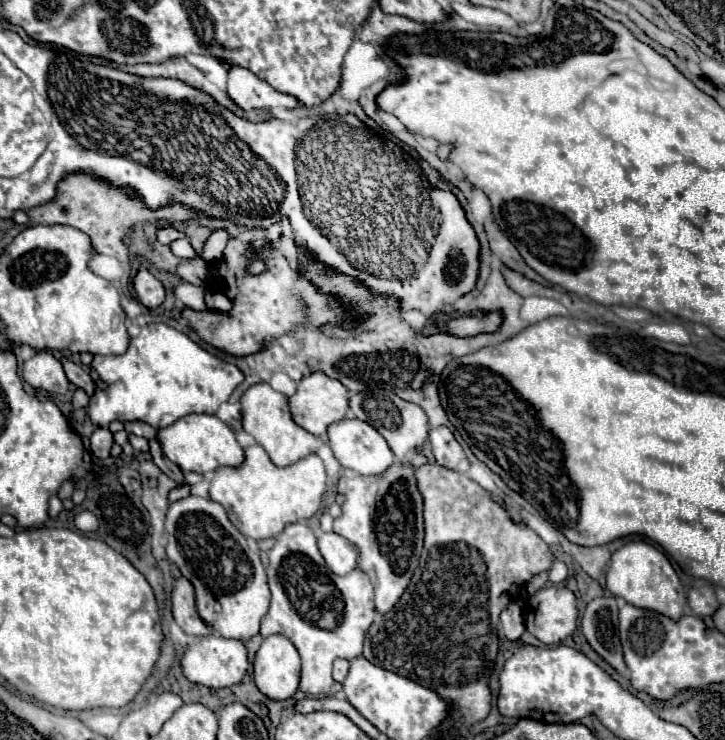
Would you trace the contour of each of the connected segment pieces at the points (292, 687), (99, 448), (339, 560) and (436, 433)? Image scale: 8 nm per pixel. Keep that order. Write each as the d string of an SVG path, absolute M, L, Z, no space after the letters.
M273 634L263 638L253 668L257 688L271 700L287 700L299 688L301 660L297 648L287 636Z
M97 428L91 436L91 452L97 458L107 458L109 450L113 446L113 434L109 428Z
M329 532L329 534L321 534L317 540L319 552L325 558L327 566L337 574L337 576L345 576L349 574L355 566L357 566L357 548L345 540L343 536Z
M437 426L429 430L429 442L433 448L433 456L437 464L447 466L457 472L469 470L469 460L461 448L461 444L455 440L453 432L447 426Z

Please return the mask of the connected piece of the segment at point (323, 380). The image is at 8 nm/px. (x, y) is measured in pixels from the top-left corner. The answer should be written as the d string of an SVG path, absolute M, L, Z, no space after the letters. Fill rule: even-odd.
M313 372L307 378L301 378L301 382L297 382L297 392L289 398L289 410L295 424L315 436L321 436L327 432L327 426L331 422L339 422L345 418L349 410L347 388L339 380L329 378L325 372Z

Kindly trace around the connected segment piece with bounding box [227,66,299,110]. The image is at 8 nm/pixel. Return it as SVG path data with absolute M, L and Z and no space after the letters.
M233 66L229 70L227 94L243 110L275 108L275 106L283 106L283 108L299 106L299 100L295 96L289 96L289 94L273 90L267 82L259 80L251 70L239 68L239 66Z

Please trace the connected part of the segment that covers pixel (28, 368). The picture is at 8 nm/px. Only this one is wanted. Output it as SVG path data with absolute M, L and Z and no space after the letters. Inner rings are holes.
M47 350L37 352L23 364L23 378L33 388L47 390L51 394L65 394L69 386L61 362Z

